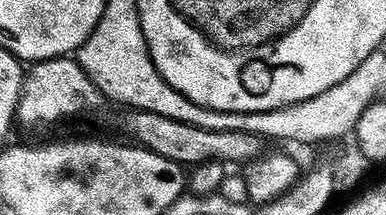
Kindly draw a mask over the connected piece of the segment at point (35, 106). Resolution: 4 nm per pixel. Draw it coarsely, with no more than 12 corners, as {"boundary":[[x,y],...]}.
{"boundary":[[79,60],[35,62],[16,120],[44,129],[110,102]]}

